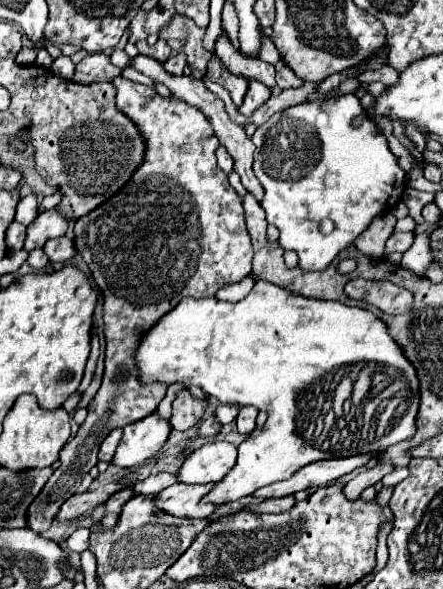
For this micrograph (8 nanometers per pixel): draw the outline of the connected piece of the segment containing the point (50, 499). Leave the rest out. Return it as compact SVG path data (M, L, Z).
M124 77L112 79L112 85L116 87L116 105L118 105L118 111L124 113L124 115L136 125L136 129L140 131L140 135L144 137L144 147L146 147L146 149L144 149L144 161L142 161L140 167L132 173L130 181L128 181L114 197L110 197L108 201L104 201L104 203L98 205L96 209L92 209L88 215L80 217L80 219L76 221L76 225L74 225L74 235L76 235L74 245L76 245L76 249L82 253L82 259L86 261L88 269L92 271L92 277L94 277L94 281L96 281L96 285L98 285L98 289L100 289L100 293L102 293L102 297L104 297L106 369L104 369L102 387L98 389L96 397L94 397L94 399L90 401L90 405L88 405L88 417L86 417L86 421L80 425L76 437L74 437L72 441L68 441L68 443L62 447L62 451L60 451L60 467L54 469L54 473L52 473L52 477L48 479L48 483L44 485L42 493L32 501L32 505L30 505L30 509L28 509L28 527L34 529L36 533L42 533L42 531L46 531L46 529L50 527L50 523L52 523L52 519L56 517L56 513L58 513L58 509L62 507L62 503L64 503L68 497L72 497L72 495L76 493L76 487L80 485L80 481L84 479L84 475L98 463L98 447L100 447L100 443L106 439L106 435L108 435L112 429L116 429L116 427L124 427L124 425L128 425L130 421L138 421L138 419L150 415L150 413L158 407L158 403L164 399L166 389L168 389L166 383L154 381L154 383L144 385L144 383L138 379L136 351L138 351L138 343L142 341L144 333L148 333L148 331L150 331L166 313L170 313L184 297L214 297L216 291L218 291L220 287L230 285L230 283L236 283L236 281L242 281L242 279L244 279L246 275L250 275L250 271L252 271L252 257L254 257L254 251L252 251L250 235L248 235L248 229L246 229L246 219L244 219L242 201L238 199L236 191L230 187L228 175L216 165L216 149L218 149L220 143L218 143L218 139L214 137L212 125L206 121L206 117L204 117L196 107L192 107L192 105L188 105L188 103L184 103L184 101L180 101L180 99L164 99L164 97L160 97L160 95L156 93L156 89L144 87L144 85L134 83L134 81L128 81L128 79L124 79Z

